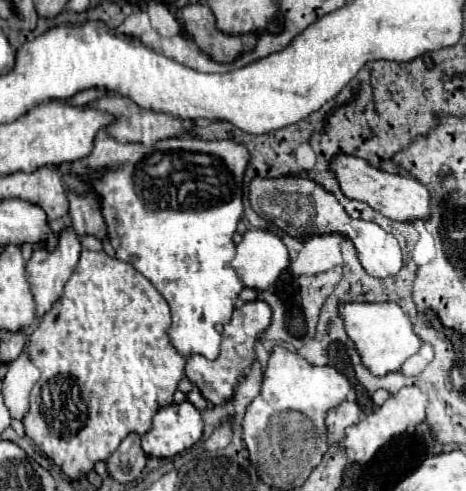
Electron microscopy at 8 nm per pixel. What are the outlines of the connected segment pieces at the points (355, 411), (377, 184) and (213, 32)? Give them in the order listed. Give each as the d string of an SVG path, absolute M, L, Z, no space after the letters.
M342 402L338 408L330 410L326 416L326 428L328 428L328 444L340 446L344 440L344 430L358 422L360 408L354 402Z
M338 154L330 160L330 170L336 176L340 190L346 198L360 200L370 204L376 212L384 214L386 218L398 220L398 222L410 222L410 220L424 220L430 216L430 194L428 190L412 176L406 174L388 174L380 168L370 166L366 160L350 154Z
M192 4L182 8L184 28L194 38L198 48L208 54L214 62L234 62L238 56L252 52L256 44L256 34L230 36L216 28L216 18L212 10L204 4Z

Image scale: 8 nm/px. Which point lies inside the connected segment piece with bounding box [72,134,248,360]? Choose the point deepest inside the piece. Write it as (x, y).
(171, 210)

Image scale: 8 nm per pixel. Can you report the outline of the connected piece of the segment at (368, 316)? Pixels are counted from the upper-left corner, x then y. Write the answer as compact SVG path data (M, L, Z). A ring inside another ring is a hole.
M340 302L338 314L344 322L346 334L356 344L366 370L374 376L384 376L388 372L400 370L400 366L420 350L422 340L412 332L410 318L394 302L370 304L370 302Z

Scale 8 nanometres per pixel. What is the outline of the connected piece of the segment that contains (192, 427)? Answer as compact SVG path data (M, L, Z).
M172 402L154 416L152 430L142 436L142 450L148 456L172 458L194 446L204 434L200 412L188 402Z

